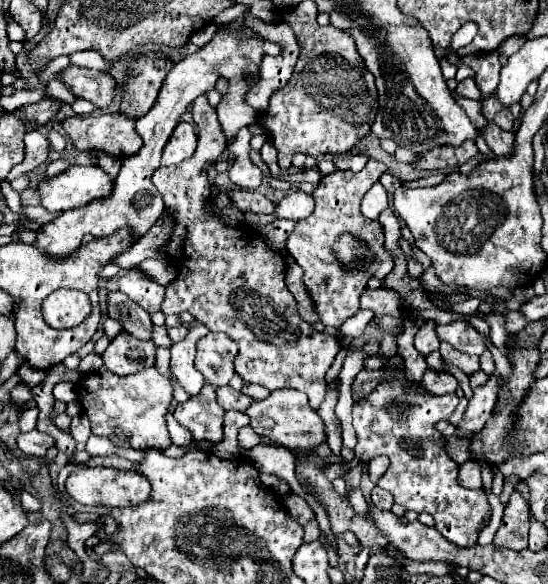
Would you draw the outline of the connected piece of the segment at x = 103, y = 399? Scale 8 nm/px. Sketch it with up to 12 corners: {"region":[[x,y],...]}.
{"region":[[102,365],[76,383],[92,435],[132,449],[172,443],[172,379]]}

